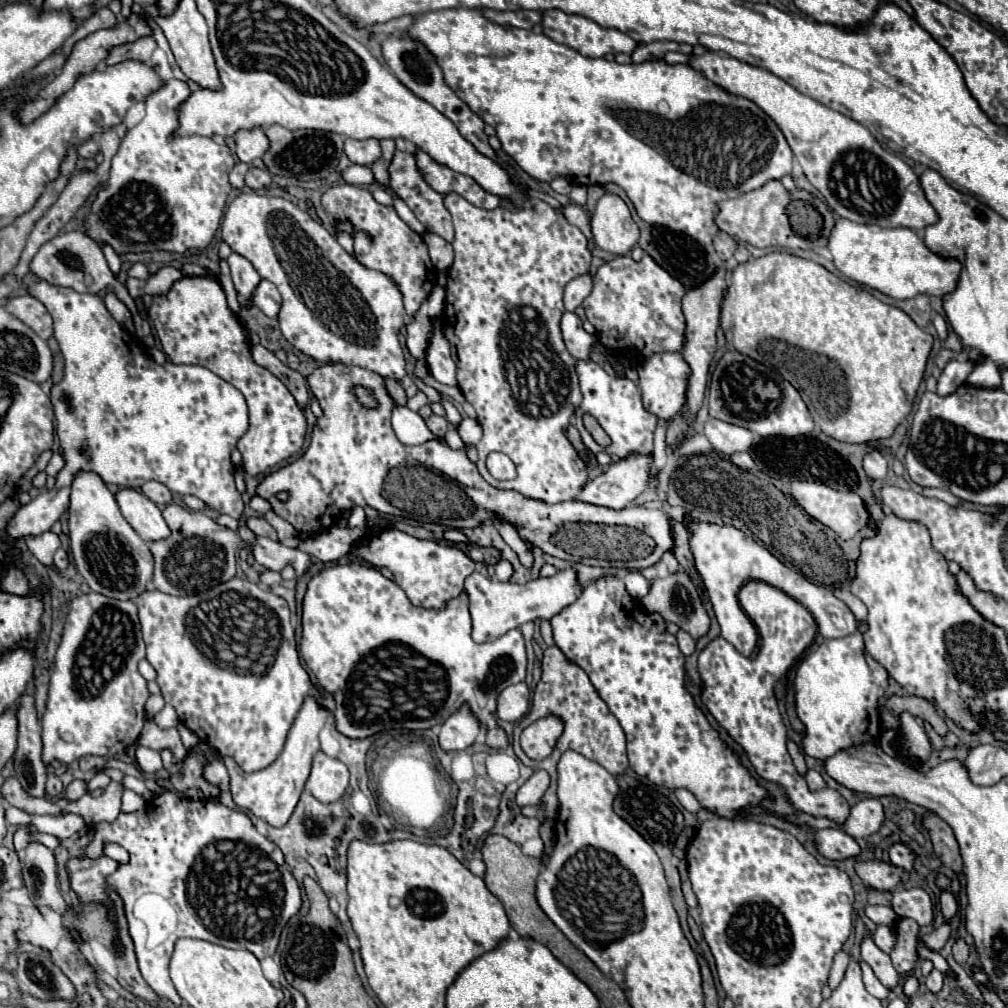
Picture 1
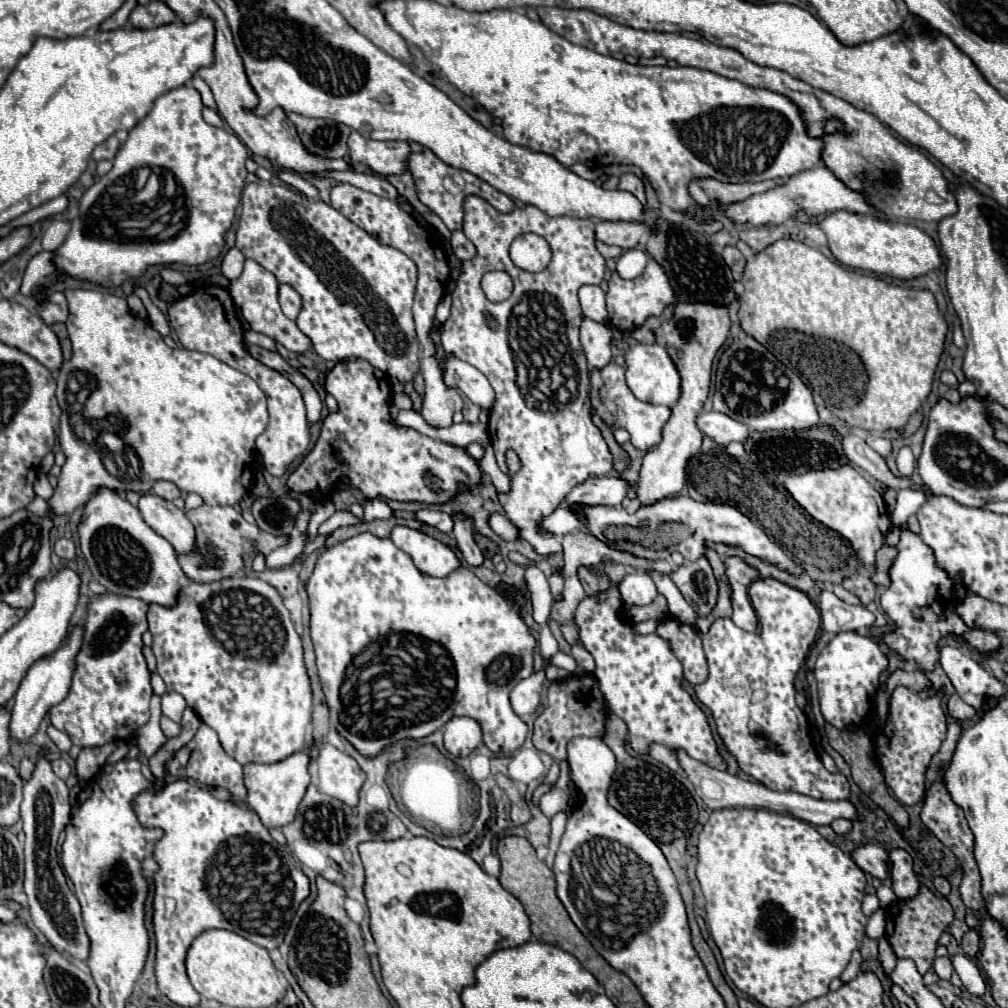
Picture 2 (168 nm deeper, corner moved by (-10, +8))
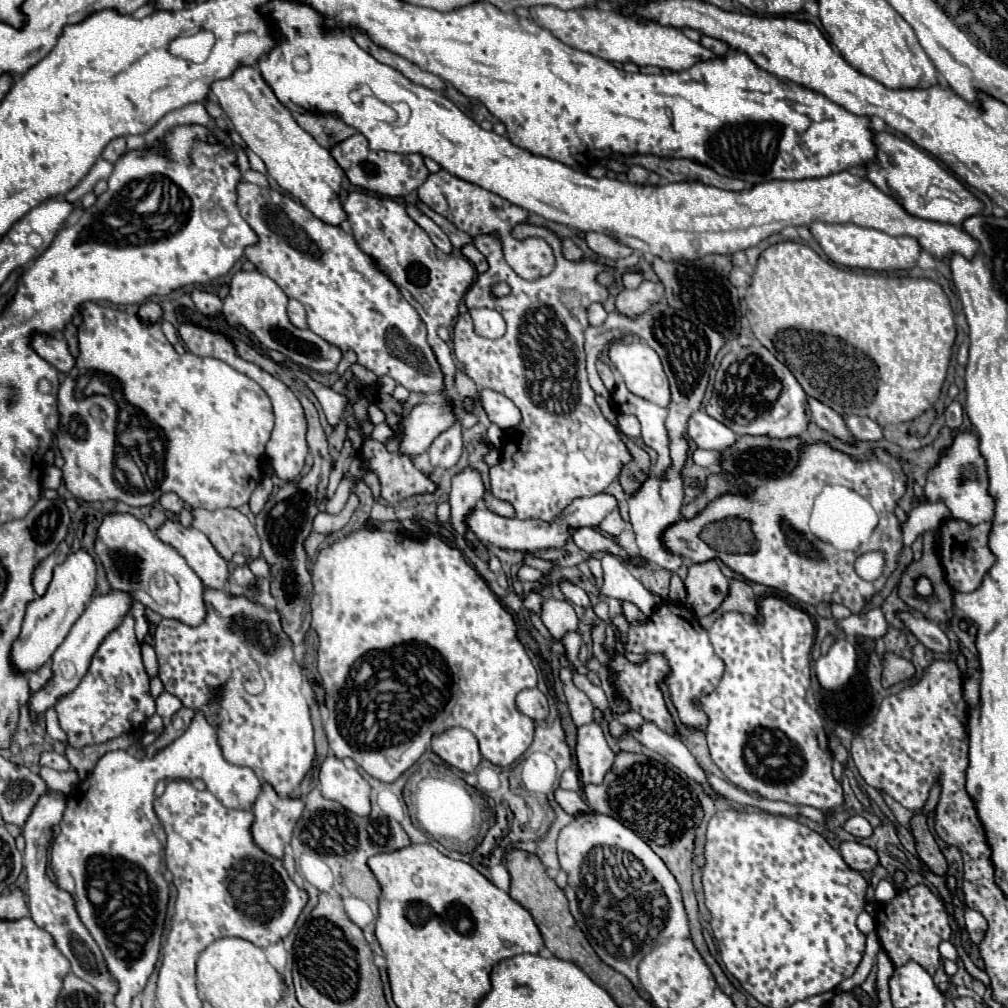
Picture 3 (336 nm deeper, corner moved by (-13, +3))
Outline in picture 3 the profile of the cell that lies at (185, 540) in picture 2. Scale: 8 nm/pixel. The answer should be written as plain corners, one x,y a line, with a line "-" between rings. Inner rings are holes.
166,520
156,536
170,544
188,562
206,588
224,590
228,580
228,562
216,552
206,534
192,526
184,528
180,522

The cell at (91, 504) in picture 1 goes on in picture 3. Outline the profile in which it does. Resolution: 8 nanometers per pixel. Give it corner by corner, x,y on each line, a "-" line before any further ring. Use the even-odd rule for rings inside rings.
108,514
98,528
96,538
96,554
106,570
108,584
114,590
130,592
130,596
144,604
146,608
158,612
162,618
174,618
188,626
198,626
206,618
206,604
204,604
204,584
196,576
196,572
186,564
186,560
168,544
164,544
142,520
134,518
132,514

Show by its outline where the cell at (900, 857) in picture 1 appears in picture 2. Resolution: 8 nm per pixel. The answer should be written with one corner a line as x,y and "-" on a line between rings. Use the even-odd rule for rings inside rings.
893,849
891,857
891,881
899,899
911,899
919,893
921,881
913,871
913,857
905,849

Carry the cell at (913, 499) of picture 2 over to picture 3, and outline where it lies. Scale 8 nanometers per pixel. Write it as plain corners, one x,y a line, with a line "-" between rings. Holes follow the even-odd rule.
972,432
966,434
956,434
952,448
948,448
938,466
930,470
928,482
924,486
926,496
940,496
946,506
950,508
952,516
956,520
964,520
970,526
990,522
994,514
994,500
988,494
988,474
986,474
986,464
984,458
978,450
978,438

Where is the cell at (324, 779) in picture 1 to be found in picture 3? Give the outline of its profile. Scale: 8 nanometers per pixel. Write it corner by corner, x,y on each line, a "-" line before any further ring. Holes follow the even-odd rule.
328,756
320,766
320,790
322,790
322,796
326,796
328,800
334,800
334,802
340,802
346,810
350,810
358,816
370,814
370,784
362,778
362,774
358,770
346,768
344,762
338,760
336,756

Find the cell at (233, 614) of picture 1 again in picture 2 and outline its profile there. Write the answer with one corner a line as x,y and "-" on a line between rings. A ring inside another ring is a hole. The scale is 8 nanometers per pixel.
245,575
221,579
221,581
215,581
215,583
189,583
179,591
177,603
173,607
163,607
163,605
151,603
149,613
147,613
147,621
149,621
149,631
153,635
153,653
157,657
157,673
165,681
167,691
175,691
175,693
183,695
183,699
199,715
199,719
205,725
209,725
211,729
217,731
219,741
221,741
223,749
227,751
227,755
231,755
241,765
245,765
245,763
277,763
277,761
281,761
281,759
289,757
291,753
305,747
307,727
311,725
311,711
313,711
311,679
307,675
307,667
305,667
305,661
303,661
301,637
297,635
295,625
293,625
293,621
289,617
289,611
287,611
287,607
283,603
283,597
275,587
271,587
263,579
245,577
-
245,669
251,669
255,675
251,679
245,679
243,677

